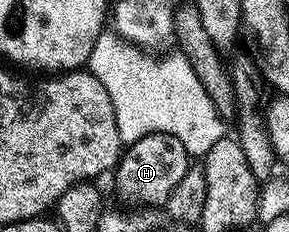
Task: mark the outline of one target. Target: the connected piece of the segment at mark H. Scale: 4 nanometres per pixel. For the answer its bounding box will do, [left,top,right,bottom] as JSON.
[113,134,189,208]

